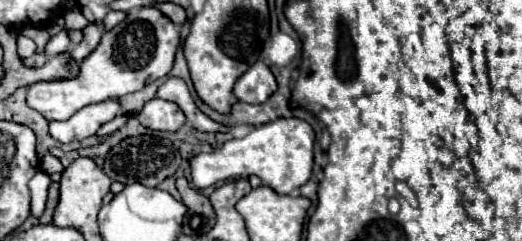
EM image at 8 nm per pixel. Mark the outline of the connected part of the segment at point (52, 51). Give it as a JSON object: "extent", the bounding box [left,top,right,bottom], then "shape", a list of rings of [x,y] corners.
{"extent":[46,30,72,56],"shape":[[[60,30],[56,36],[50,38],[48,46],[46,46],[46,56],[56,56],[56,54],[62,54],[66,50],[70,50],[72,42],[68,38],[68,32],[66,30]]]}

